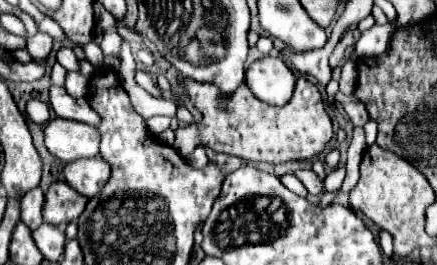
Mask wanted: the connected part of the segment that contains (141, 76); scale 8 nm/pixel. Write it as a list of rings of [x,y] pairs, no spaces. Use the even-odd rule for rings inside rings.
[[[139,70],[139,72],[135,74],[135,80],[137,80],[137,84],[143,86],[151,96],[155,96],[155,98],[163,98],[163,96],[161,96],[161,90],[157,88],[157,84],[153,82],[153,78],[151,78],[147,72]]]

